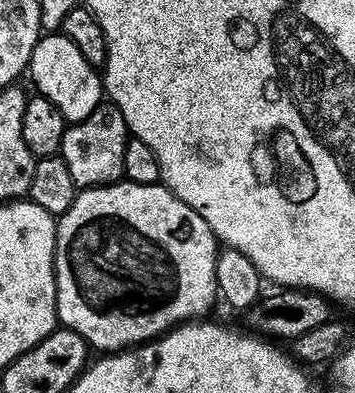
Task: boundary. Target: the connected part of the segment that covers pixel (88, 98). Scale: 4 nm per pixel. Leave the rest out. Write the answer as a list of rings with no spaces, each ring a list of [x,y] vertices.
[[[55,34],[43,35],[32,50],[28,77],[35,84],[37,95],[48,98],[56,110],[67,122],[77,122],[88,118],[92,110],[96,110],[98,104],[104,100],[104,80],[100,75],[99,69],[91,66],[76,50],[76,42],[72,42],[67,36]]]

